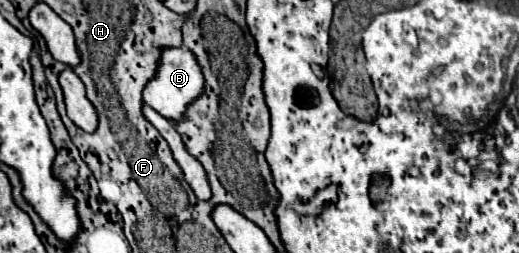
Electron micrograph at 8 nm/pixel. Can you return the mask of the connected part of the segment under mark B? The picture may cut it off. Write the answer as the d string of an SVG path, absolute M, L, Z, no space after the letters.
M172 47L172 49L162 49L158 73L146 85L144 101L162 117L180 123L182 119L186 119L186 107L190 107L190 103L194 103L194 99L198 99L204 89L206 89L206 79L202 75L202 69L198 67L198 59L194 59L194 53Z

